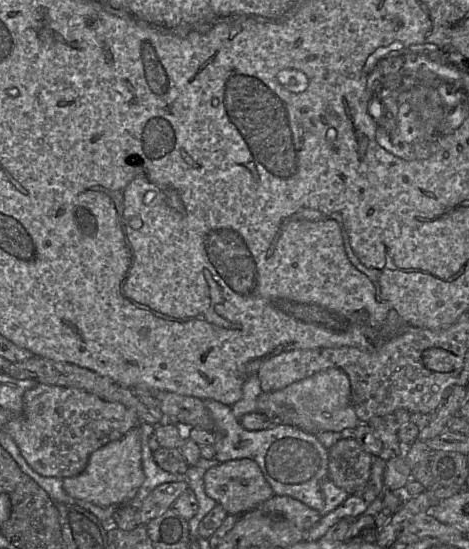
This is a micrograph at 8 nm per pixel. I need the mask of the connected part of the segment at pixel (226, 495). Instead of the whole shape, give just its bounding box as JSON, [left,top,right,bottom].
[204,458,274,516]

